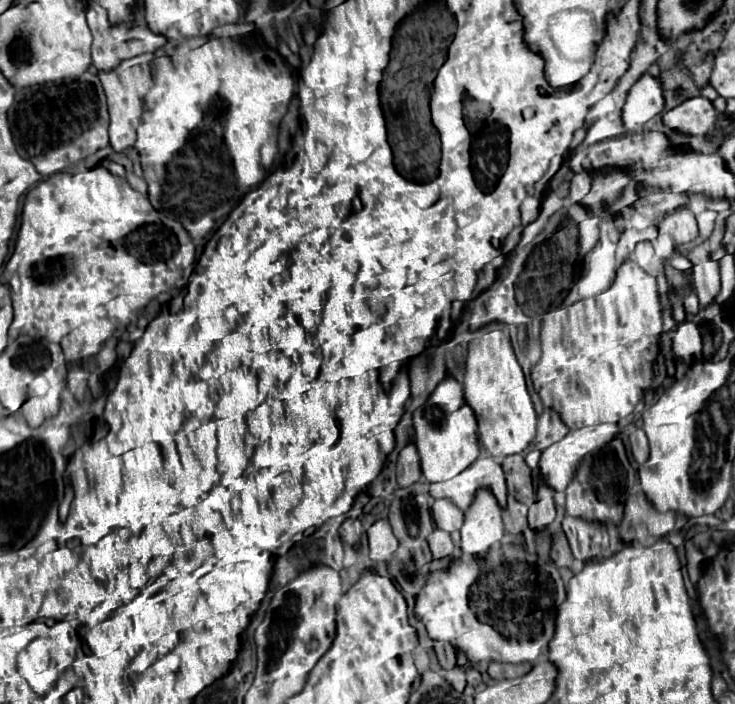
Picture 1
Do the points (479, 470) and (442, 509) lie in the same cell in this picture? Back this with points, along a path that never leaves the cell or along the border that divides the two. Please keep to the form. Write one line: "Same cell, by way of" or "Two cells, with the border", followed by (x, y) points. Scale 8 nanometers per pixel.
Two cells, with the border (432, 500), (451, 500), (453, 504), (456, 504), (462, 511), (464, 511)

